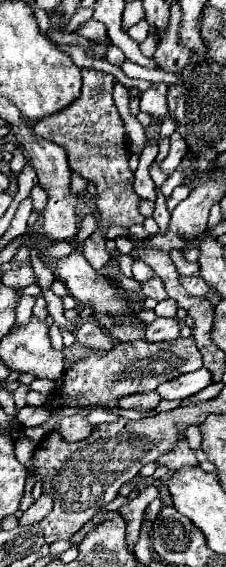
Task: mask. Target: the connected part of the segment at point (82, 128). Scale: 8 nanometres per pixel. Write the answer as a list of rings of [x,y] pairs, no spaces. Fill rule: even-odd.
[[[82,68],[82,92],[76,102],[72,102],[68,108],[60,110],[60,114],[52,114],[52,118],[42,118],[34,132],[46,140],[52,140],[60,144],[66,154],[70,168],[80,172],[82,178],[90,178],[96,184],[98,192],[98,212],[102,214],[102,222],[98,230],[84,242],[84,256],[92,264],[96,272],[102,272],[104,268],[104,228],[110,222],[116,222],[124,228],[130,228],[132,224],[142,224],[144,216],[138,210],[140,198],[132,190],[132,178],[134,172],[128,166],[128,148],[126,148],[126,128],[124,122],[114,106],[112,100],[112,88],[116,84],[116,78],[92,68]],[[108,136],[108,140],[104,140]]]

